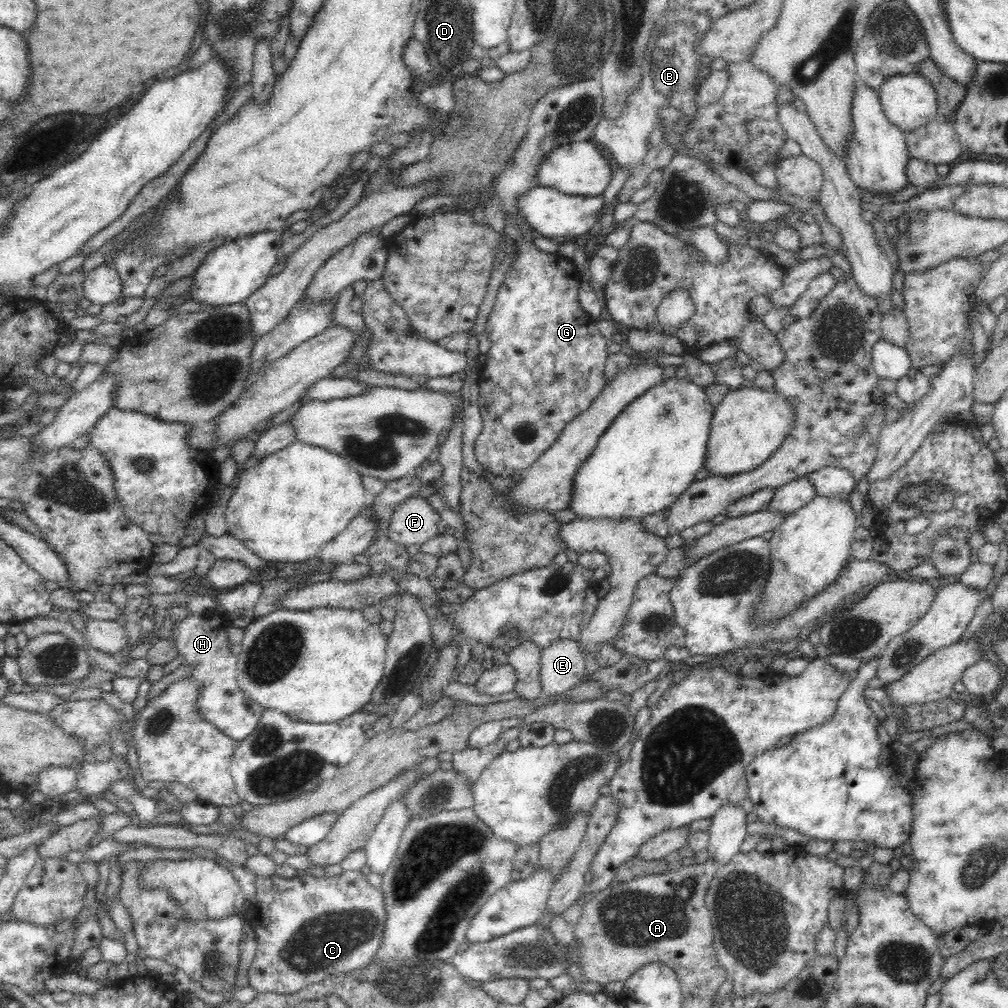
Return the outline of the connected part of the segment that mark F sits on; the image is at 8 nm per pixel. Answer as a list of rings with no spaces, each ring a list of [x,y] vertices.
[[[411,497],[392,512],[386,535],[390,541],[405,547],[420,546],[437,535],[438,520],[426,497]]]

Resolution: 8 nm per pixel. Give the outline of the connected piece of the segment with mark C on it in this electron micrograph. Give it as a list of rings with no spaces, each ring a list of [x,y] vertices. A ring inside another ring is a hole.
[[[342,871],[339,875],[330,877],[316,877],[310,872],[306,872],[304,876],[291,877],[289,879],[276,874],[269,877],[256,877],[255,886],[257,888],[255,900],[254,904],[248,907],[249,913],[247,914],[246,922],[252,927],[254,933],[256,933],[257,940],[256,956],[252,960],[247,974],[248,987],[254,989],[256,993],[293,994],[312,984],[320,984],[320,982],[324,982],[330,977],[362,969],[374,959],[376,950],[380,947],[381,939],[384,935],[386,912],[384,911],[384,902],[380,888],[370,885],[368,880],[366,880],[366,875],[362,874],[361,871]]]

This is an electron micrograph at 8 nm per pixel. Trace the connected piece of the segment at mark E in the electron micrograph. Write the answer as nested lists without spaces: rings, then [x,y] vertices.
[[[557,640],[541,652],[541,692],[545,696],[559,695],[584,680],[584,655],[578,641]]]

